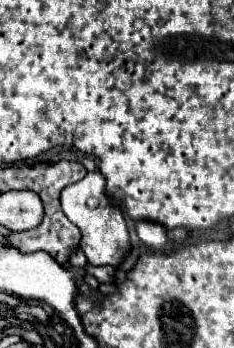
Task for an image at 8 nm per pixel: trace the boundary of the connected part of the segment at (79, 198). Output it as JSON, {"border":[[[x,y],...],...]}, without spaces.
{"border":[[[98,171],[88,173],[84,179],[68,185],[62,191],[62,209],[64,209],[64,215],[82,231],[80,247],[90,265],[118,267],[124,261],[124,257],[130,253],[132,243],[130,243],[126,219],[118,207],[110,205],[104,189],[104,177]]]}

